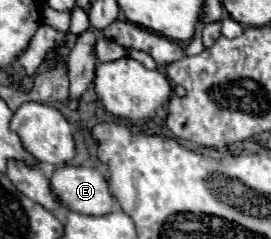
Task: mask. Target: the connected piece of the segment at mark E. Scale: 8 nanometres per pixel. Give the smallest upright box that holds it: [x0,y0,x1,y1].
[50,166,114,216]

